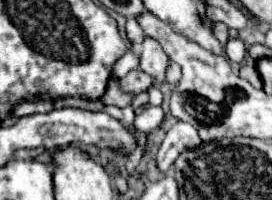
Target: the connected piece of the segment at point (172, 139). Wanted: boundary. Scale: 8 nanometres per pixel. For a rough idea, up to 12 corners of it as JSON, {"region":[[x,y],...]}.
{"region":[[176,122],[156,154],[160,170],[170,170],[178,154],[202,144],[196,128]]}

